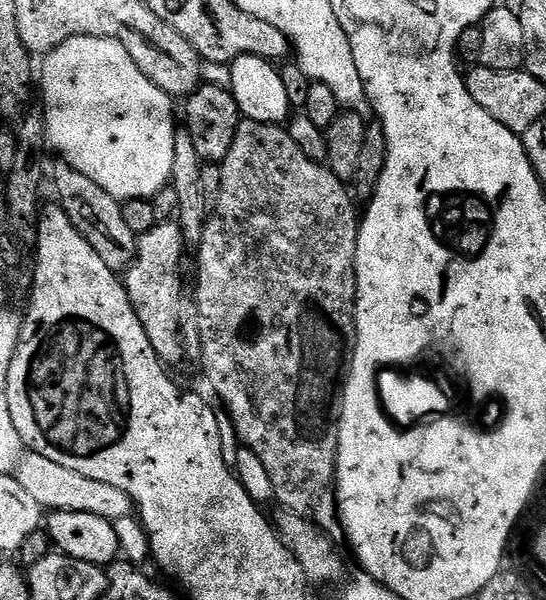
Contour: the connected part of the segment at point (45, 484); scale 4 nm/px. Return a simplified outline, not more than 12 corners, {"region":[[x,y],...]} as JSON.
{"region":[[44,455],[18,462],[20,487],[43,510],[131,516],[120,487]]}

